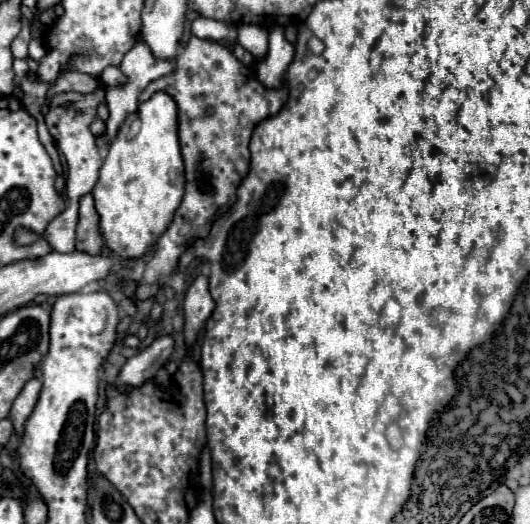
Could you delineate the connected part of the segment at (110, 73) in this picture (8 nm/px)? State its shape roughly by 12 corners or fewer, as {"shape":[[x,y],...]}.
{"shape":[[107,67],[101,73],[101,83],[123,83],[123,75],[117,67]]}

